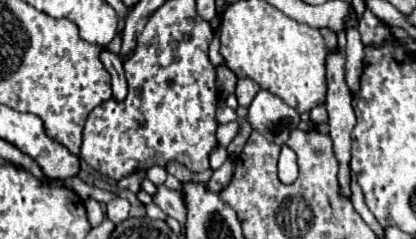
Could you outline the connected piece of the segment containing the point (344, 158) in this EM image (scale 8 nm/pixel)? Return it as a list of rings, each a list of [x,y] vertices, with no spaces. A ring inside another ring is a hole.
[[[341,30],[339,34],[339,56],[327,56],[327,112],[329,112],[329,136],[333,140],[333,152],[339,162],[339,192],[343,198],[351,198],[351,170],[349,170],[349,160],[351,160],[351,130],[355,128],[355,112],[351,104],[351,90],[345,84],[345,32]]]

